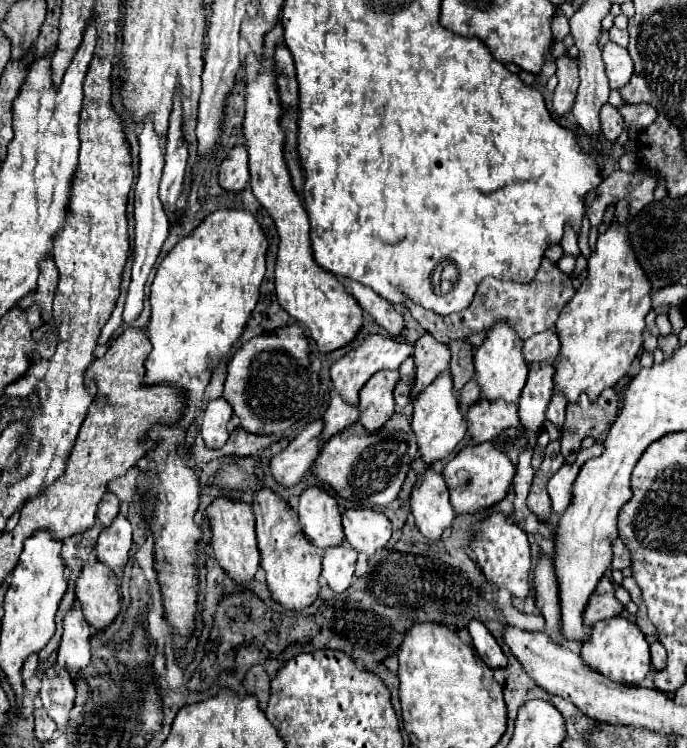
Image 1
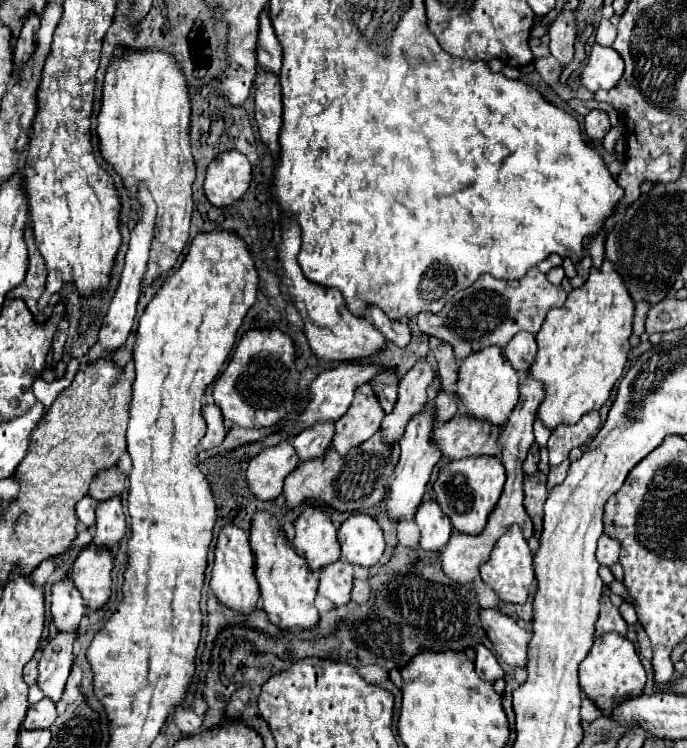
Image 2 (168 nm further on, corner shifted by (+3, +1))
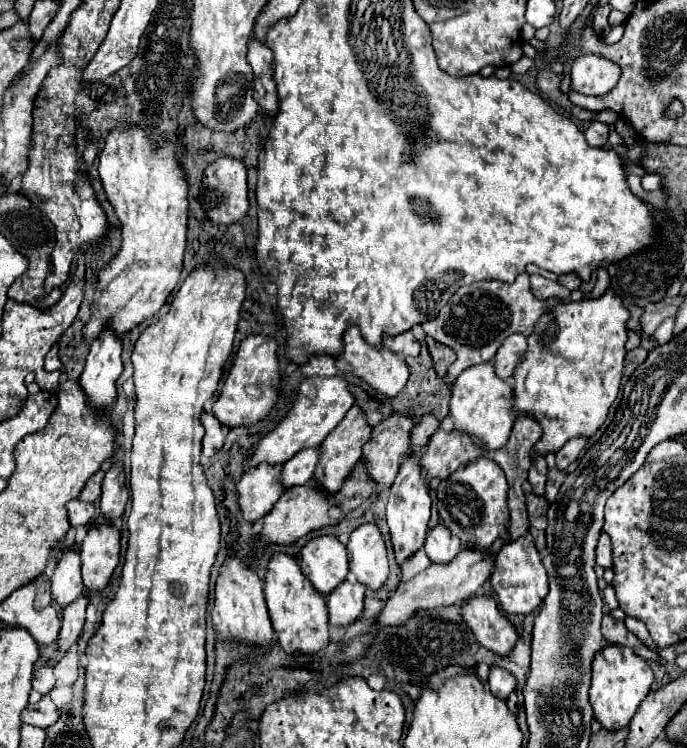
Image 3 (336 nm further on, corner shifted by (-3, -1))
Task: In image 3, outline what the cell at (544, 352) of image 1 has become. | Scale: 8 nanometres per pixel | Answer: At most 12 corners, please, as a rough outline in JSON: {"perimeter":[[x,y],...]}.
{"perimeter":[[511,334],[499,346],[493,364],[509,380],[519,356],[527,350],[523,334]]}

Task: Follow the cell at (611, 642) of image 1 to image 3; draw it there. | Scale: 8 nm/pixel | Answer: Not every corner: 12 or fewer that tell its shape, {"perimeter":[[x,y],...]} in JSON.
{"perimeter":[[609,644],[593,660],[595,720],[629,726],[653,672],[633,648]]}

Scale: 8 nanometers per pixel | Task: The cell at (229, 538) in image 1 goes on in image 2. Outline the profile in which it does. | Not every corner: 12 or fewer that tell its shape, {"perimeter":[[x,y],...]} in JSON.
{"perimeter":[[219,530],[211,590],[249,614],[259,604],[247,530]]}

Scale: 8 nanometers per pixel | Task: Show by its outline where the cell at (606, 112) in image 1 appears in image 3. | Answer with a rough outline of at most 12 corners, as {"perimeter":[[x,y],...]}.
{"perimeter":[[591,122],[585,140],[591,146],[607,144],[609,126]]}

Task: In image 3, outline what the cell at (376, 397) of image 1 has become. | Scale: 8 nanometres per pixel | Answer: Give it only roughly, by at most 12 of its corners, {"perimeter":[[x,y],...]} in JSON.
{"perimeter":[[353,406],[319,446],[313,478],[335,494],[371,436]]}

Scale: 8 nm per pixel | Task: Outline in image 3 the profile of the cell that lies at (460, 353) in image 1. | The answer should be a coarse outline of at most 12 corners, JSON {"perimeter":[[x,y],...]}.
{"perimeter":[[425,336],[435,372],[443,378],[447,366],[455,362],[449,346]]}

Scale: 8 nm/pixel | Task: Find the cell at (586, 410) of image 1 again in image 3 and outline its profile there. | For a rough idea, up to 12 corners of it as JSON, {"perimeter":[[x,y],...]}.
{"perimeter":[[571,438],[557,452],[557,468],[577,460],[587,438]]}

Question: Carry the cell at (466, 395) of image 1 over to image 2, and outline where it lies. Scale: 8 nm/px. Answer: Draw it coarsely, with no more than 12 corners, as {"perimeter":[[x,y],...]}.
{"perimeter":[[441,390],[435,398],[437,420],[451,420],[459,412],[455,394]]}

